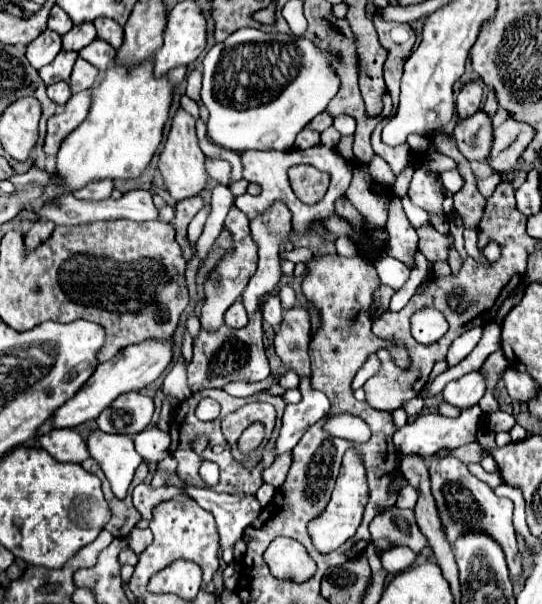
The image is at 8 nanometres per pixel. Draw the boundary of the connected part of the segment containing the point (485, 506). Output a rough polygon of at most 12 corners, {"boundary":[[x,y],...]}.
{"boundary":[[452,455],[430,461],[432,495],[448,541],[488,529],[512,579],[522,555],[512,501]]}

